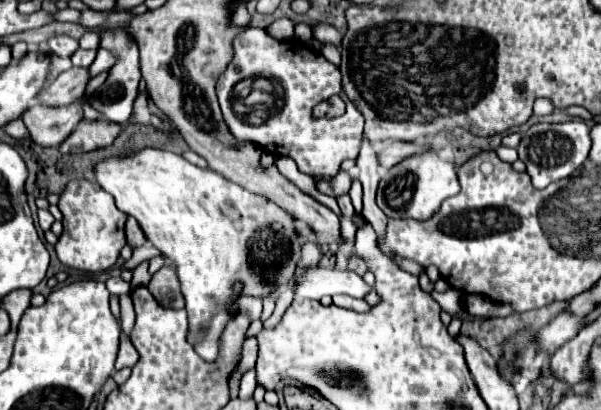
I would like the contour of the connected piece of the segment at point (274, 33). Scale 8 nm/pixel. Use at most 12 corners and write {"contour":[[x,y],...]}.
{"contour":[[278,18],[266,28],[276,40],[292,40],[294,22]]}

